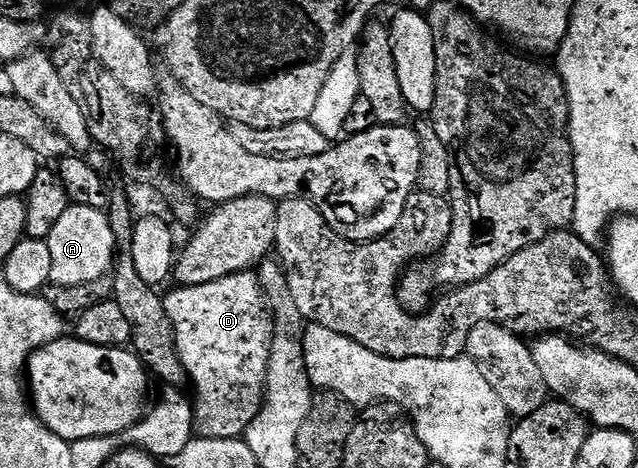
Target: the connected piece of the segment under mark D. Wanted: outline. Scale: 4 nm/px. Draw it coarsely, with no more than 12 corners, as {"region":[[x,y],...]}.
{"region":[[245,273],[163,300],[195,434],[239,439],[264,403],[273,317]]}

